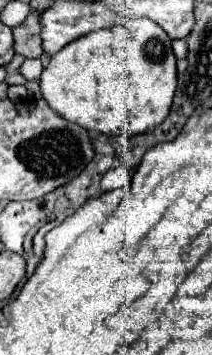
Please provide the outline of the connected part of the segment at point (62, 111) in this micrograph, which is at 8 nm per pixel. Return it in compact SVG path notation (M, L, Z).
M122 18L120 26L114 26L114 28L108 28L108 30L90 32L90 34L78 38L76 42L70 42L68 46L64 46L58 54L54 54L50 58L50 64L42 72L40 88L42 88L42 94L44 94L46 102L50 104L52 110L56 110L56 114L68 118L70 122L76 122L78 126L84 126L86 130L94 130L94 132L100 132L100 134L106 134L106 136L136 136L136 134L144 134L144 132L156 128L160 122L164 122L164 118L170 114L172 98L174 98L174 92L176 92L176 56L172 52L172 40L168 38L168 34L164 34L164 30L158 24L154 24L148 18L136 18L136 20Z

